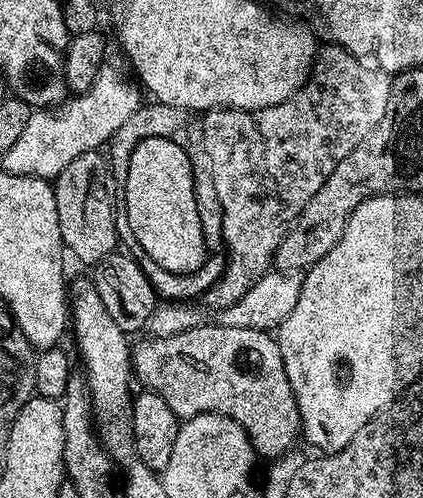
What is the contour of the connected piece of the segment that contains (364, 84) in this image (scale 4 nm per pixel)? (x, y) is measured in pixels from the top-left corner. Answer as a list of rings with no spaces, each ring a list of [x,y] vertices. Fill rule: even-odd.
[[[330,42],[327,45],[323,52],[321,49],[317,53],[314,67],[305,84],[295,90],[284,102],[280,102],[276,106],[257,108],[251,112],[245,112],[242,108],[212,108],[201,117],[202,141],[204,150],[208,154],[208,166],[212,170],[212,183],[216,185],[216,195],[219,196],[220,206],[224,210],[222,242],[226,258],[226,272],[200,297],[201,303],[206,303],[210,308],[221,310],[240,302],[240,298],[244,298],[244,294],[248,294],[248,290],[252,290],[252,286],[256,286],[256,282],[260,282],[260,278],[264,278],[266,273],[271,271],[274,255],[280,242],[288,234],[288,230],[296,222],[296,218],[304,210],[304,206],[308,206],[312,194],[316,194],[316,190],[320,190],[320,186],[324,186],[324,182],[328,182],[328,174],[332,174],[332,170],[336,170],[336,166],[340,162],[344,162],[344,158],[348,158],[348,154],[352,154],[352,150],[356,150],[356,146],[360,146],[360,142],[364,142],[364,138],[368,138],[368,134],[372,134],[372,130],[376,130],[380,126],[380,122],[384,118],[384,110],[388,110],[388,98],[392,83],[391,73],[383,72],[374,66],[369,68],[366,65],[369,63],[353,56],[351,52],[347,52],[338,44]]]

